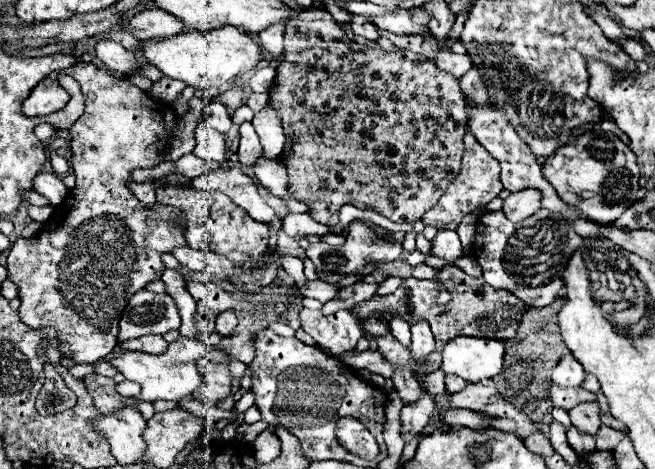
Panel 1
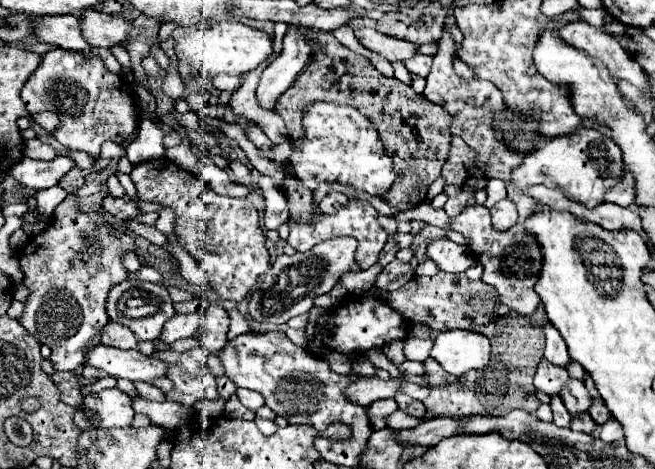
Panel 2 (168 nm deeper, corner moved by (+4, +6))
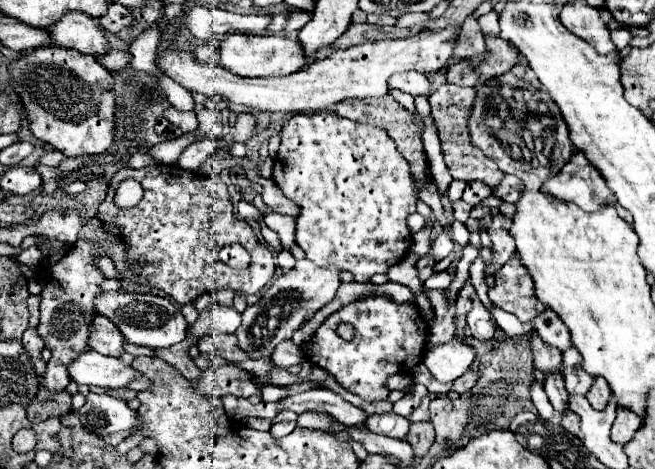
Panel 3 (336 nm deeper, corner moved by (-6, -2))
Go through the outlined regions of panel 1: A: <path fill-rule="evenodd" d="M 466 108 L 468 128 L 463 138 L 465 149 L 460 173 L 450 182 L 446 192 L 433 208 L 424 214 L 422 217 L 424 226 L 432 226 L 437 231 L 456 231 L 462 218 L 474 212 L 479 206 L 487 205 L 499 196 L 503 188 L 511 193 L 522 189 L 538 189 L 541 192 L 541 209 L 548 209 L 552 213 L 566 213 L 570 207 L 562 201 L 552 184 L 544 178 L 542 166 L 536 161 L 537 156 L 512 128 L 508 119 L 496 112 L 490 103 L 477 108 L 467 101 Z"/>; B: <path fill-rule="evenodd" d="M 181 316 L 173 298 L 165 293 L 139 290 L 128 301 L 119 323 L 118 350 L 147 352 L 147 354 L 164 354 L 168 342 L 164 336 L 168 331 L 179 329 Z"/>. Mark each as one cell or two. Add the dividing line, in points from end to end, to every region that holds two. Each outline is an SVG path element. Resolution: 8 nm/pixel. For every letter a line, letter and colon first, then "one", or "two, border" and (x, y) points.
A: two, border (468, 127), (475, 139), (499, 163), (500, 181), (504, 187)
B: two, border (162, 335), (160, 333), (147, 333), (140, 337), (127, 339), (119, 345)

